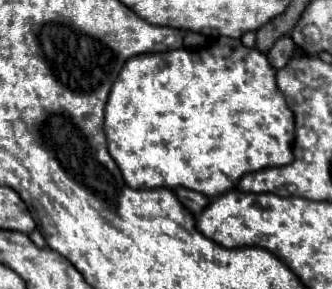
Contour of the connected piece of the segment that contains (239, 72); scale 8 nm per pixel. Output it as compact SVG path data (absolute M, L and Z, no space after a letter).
M219 38L215 44L205 48L179 48L179 50L167 50L161 54L143 54L133 56L125 62L123 70L119 72L113 88L111 88L111 102L107 100L105 106L105 136L107 136L107 148L115 164L119 166L123 180L131 188L177 188L185 186L189 190L201 192L207 198L215 198L219 194L225 194L227 190L235 188L239 178L247 172L255 172L269 166L285 166L293 162L293 114L285 104L285 98L275 82L275 70L267 62L267 56L261 54L257 48L245 48L241 40L233 38Z

